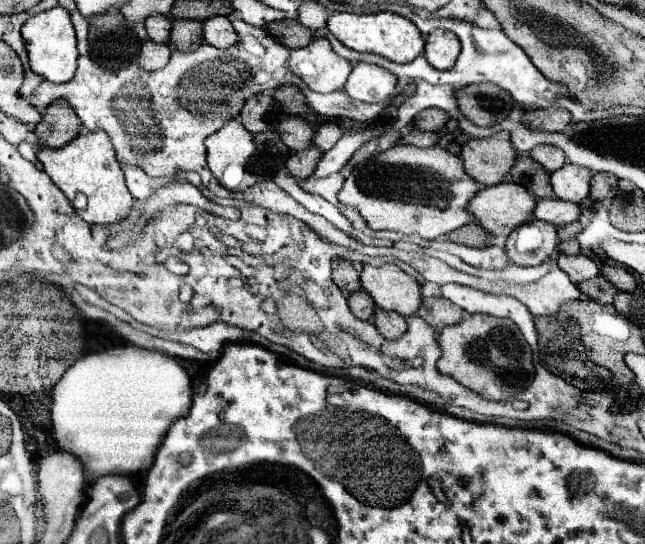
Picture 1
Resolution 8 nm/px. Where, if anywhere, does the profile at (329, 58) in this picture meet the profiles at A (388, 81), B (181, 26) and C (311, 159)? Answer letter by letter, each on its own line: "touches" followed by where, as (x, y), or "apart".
A: touches (346, 79)
B: apart
C: apart

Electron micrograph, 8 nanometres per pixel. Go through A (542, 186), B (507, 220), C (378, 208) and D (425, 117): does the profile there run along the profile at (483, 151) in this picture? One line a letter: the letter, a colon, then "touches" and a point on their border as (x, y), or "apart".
A: touches (510, 168)
B: touches (493, 184)
C: touches (466, 173)
D: apart

